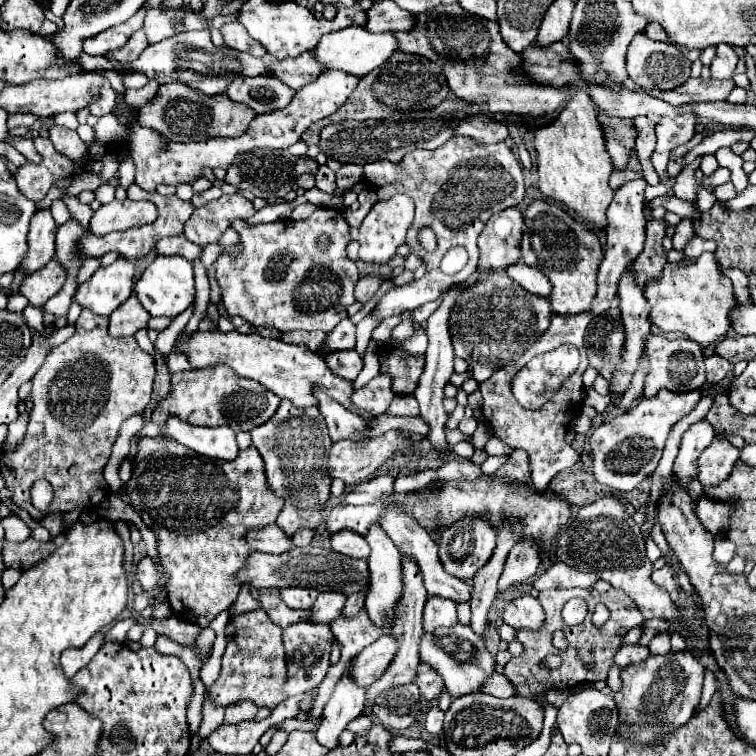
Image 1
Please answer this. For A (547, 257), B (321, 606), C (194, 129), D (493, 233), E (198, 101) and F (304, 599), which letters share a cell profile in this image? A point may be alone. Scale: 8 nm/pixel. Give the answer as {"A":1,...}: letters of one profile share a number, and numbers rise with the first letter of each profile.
{"A":1,"B":2,"C":3,"D":4,"E":3,"F":5}

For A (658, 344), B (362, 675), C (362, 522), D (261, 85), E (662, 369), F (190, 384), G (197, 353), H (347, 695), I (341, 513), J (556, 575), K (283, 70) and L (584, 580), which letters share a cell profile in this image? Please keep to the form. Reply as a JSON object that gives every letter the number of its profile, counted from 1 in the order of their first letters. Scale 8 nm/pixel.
{"A":1,"B":2,"C":3,"D":4,"E":1,"F":5,"G":6,"H":7,"I":3,"J":8,"K":9,"L":8}

